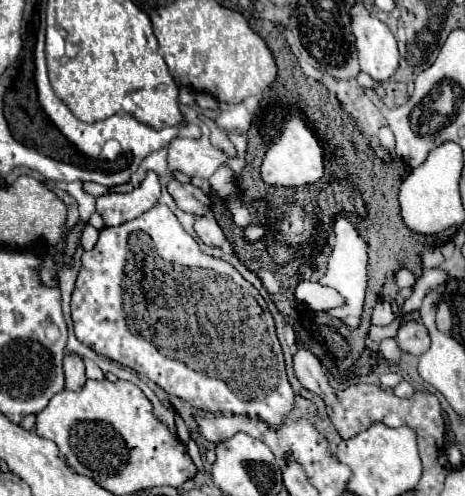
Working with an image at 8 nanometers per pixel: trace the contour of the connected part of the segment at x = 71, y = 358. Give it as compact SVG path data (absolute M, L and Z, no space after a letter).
M66 354L64 356L64 376L66 376L66 388L68 390L78 390L86 382L84 376L84 362L80 356Z

